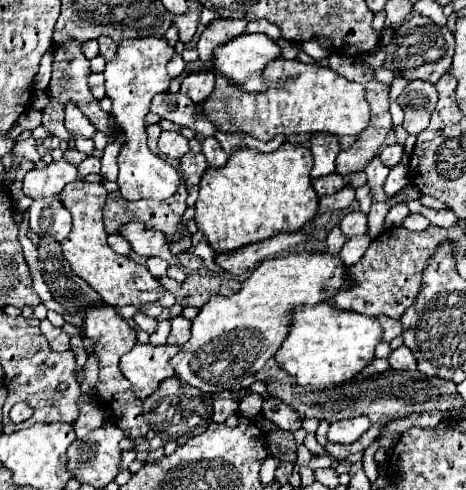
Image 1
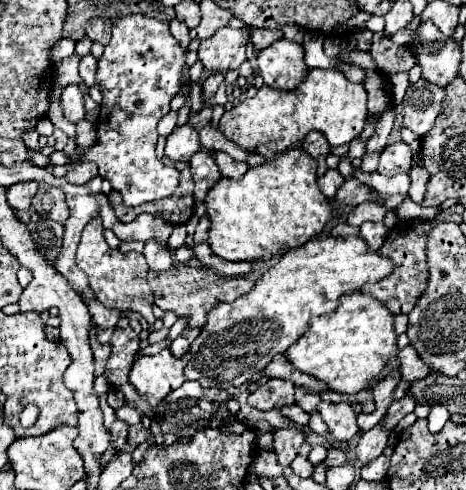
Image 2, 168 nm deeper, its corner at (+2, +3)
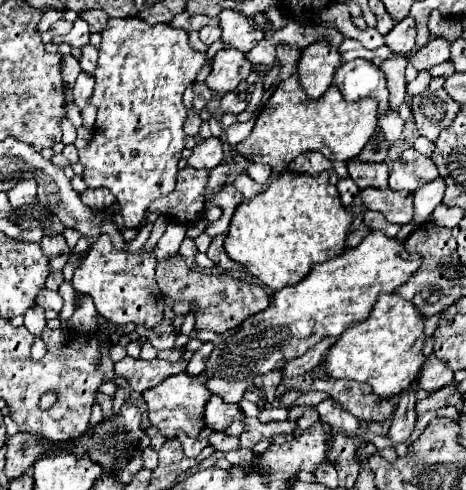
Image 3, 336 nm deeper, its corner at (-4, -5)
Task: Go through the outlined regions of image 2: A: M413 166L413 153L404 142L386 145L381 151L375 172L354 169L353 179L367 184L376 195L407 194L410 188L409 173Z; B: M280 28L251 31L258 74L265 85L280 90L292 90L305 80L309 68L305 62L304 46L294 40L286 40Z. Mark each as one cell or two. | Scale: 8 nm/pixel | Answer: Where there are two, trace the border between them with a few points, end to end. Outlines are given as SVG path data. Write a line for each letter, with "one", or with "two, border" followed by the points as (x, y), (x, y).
A: two, border (377, 172), (384, 175), (396, 175), (403, 172), (408, 175)
B: two, border (282, 38), (277, 39), (266, 47), (255, 49)

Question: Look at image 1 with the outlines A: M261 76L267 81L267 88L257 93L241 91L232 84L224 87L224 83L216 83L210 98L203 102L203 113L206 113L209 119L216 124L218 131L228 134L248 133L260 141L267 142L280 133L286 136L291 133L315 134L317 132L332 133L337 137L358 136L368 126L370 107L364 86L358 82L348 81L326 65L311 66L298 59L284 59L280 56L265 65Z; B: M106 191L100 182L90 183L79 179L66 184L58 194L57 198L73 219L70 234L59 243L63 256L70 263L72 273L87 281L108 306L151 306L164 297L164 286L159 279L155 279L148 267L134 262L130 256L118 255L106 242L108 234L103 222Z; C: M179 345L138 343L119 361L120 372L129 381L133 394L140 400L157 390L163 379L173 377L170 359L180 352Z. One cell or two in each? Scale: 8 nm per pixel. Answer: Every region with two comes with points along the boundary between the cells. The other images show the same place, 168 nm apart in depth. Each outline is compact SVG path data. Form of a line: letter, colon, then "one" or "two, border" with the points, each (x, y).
A: one
B: one
C: one

